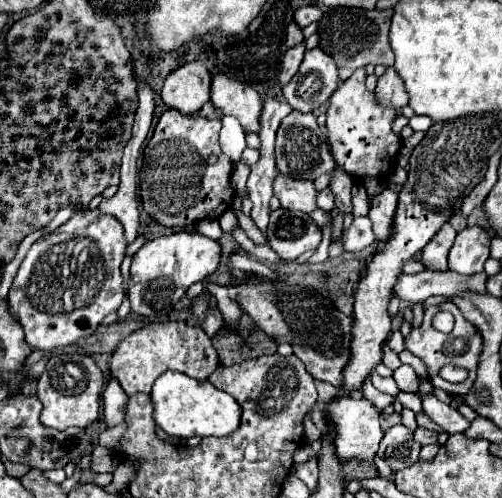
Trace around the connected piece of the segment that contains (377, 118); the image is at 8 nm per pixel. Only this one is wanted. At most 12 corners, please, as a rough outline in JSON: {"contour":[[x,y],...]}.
{"contour":[[357,69],[327,109],[335,163],[359,181],[387,177],[397,111]]}

